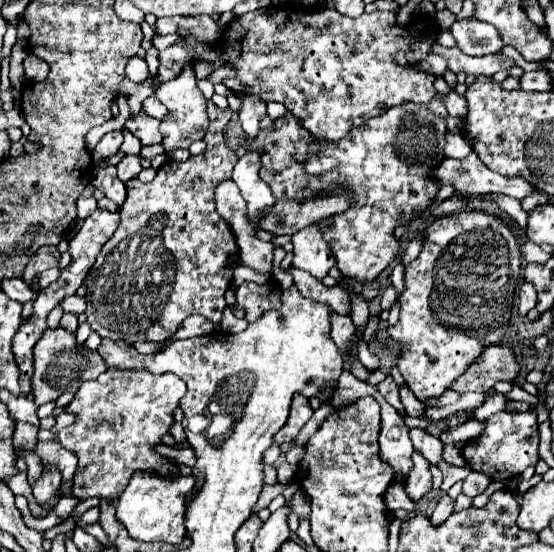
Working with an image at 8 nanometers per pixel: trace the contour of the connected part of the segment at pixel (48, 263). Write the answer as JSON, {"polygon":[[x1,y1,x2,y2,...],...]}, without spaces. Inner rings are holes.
{"polygon":[[44,245,44,247,40,247,40,249,30,257,30,263,28,263,26,269,24,269,24,275,22,275,24,283,30,285,30,279,34,279,34,275,40,275,42,271,46,271,46,269,50,269,50,267,58,267,58,263,60,263,60,253,58,253,58,249,56,249,54,245]]}

